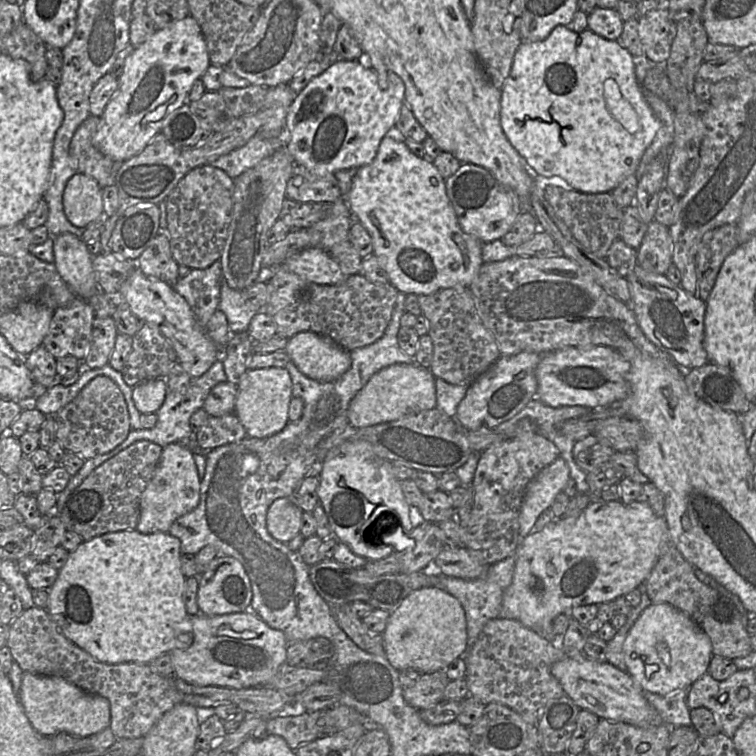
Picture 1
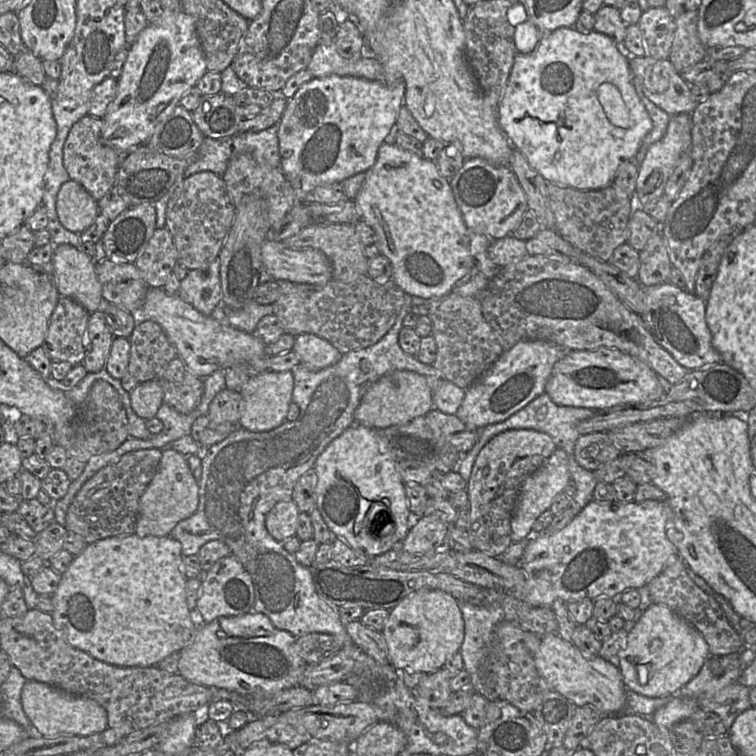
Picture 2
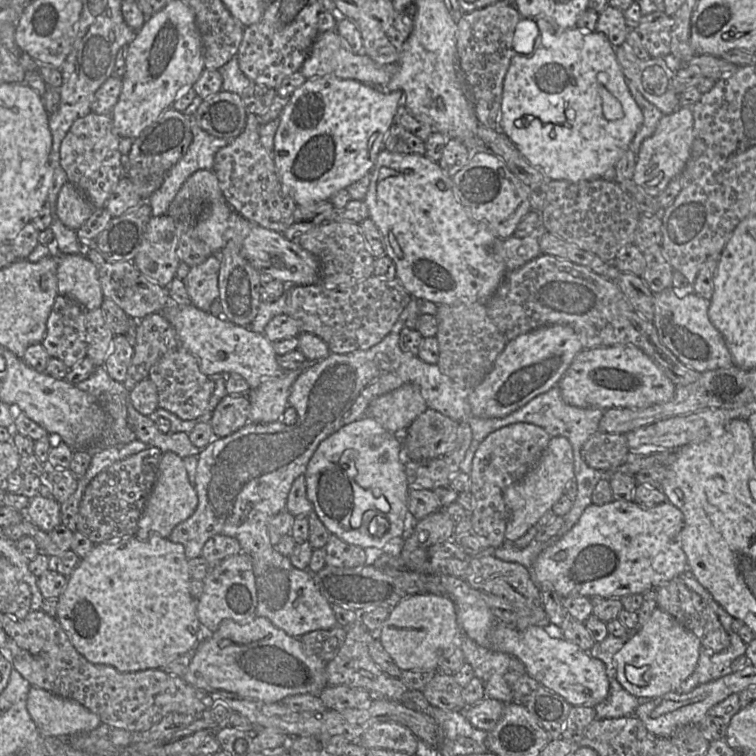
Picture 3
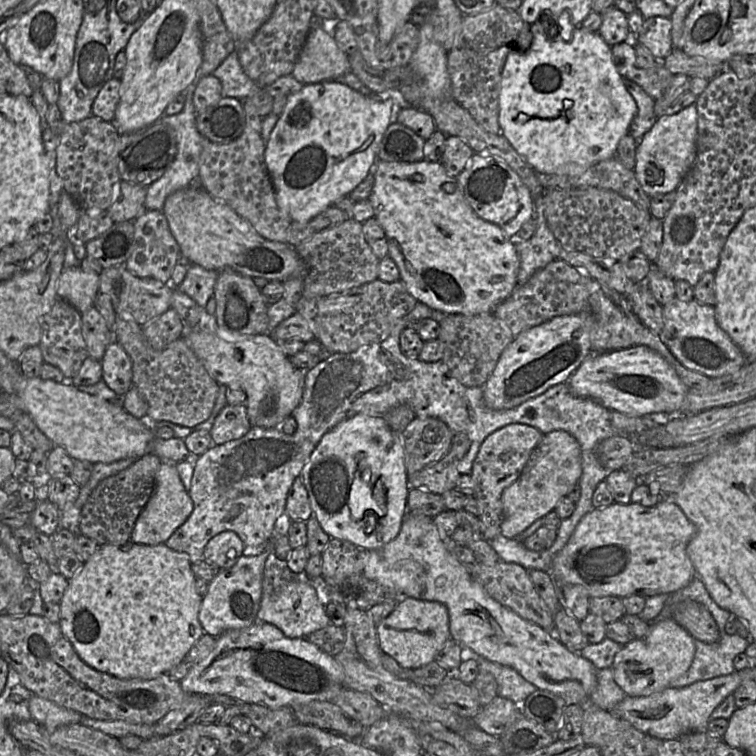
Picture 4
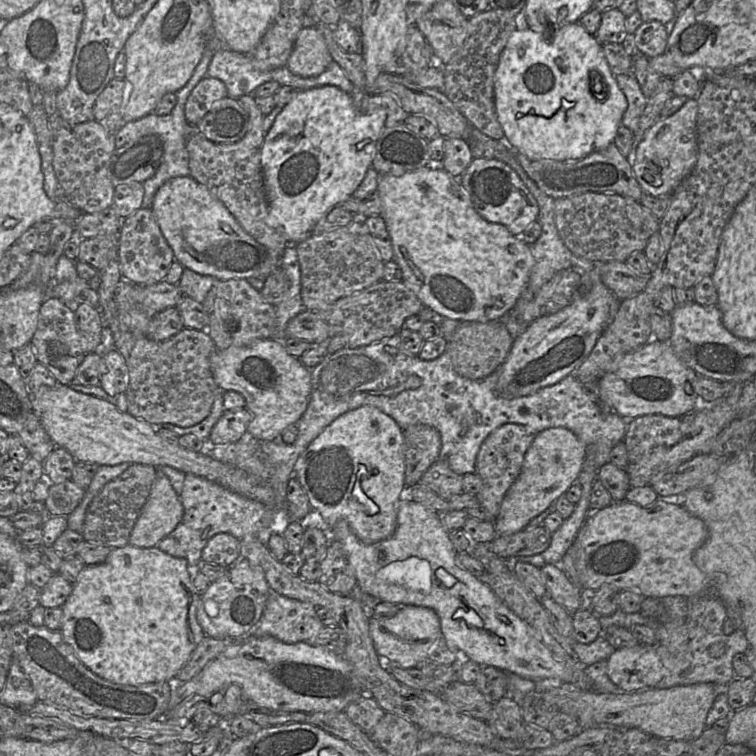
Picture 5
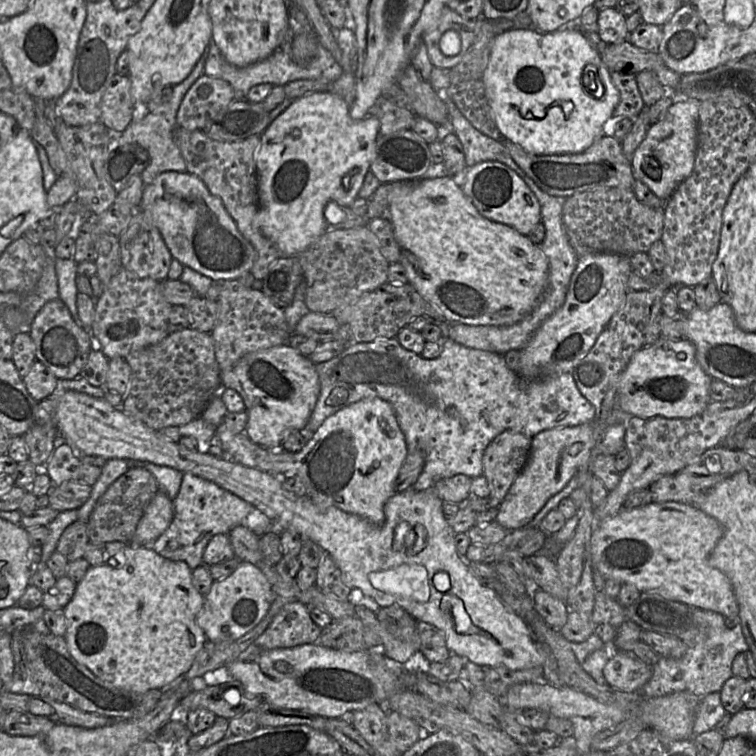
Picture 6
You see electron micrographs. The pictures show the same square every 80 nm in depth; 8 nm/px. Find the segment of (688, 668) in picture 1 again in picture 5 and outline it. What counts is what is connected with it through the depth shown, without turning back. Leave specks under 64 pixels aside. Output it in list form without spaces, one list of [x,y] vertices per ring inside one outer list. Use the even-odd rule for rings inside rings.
[[[639,643],[615,650],[608,659],[607,674],[621,692],[656,688],[666,674],[657,646]]]

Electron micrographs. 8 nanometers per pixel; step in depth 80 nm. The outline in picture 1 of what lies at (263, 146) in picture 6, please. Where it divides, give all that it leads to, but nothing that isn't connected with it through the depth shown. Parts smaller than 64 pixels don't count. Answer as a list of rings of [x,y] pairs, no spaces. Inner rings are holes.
[[[338,60],[320,75],[312,78],[310,82],[304,87],[304,89],[299,94],[297,94],[287,111],[285,130],[280,134],[279,137],[277,137],[277,139],[282,141],[283,145],[287,146],[296,164],[305,166],[319,176],[326,176],[327,174],[335,173],[338,170],[346,168],[360,168],[373,162],[378,153],[382,139],[392,127],[395,127],[397,118],[400,114],[402,106],[404,105],[404,102],[405,84],[397,74],[392,72],[387,75],[387,80],[383,81],[382,79],[378,79],[378,74],[374,68],[363,66],[359,60]]]

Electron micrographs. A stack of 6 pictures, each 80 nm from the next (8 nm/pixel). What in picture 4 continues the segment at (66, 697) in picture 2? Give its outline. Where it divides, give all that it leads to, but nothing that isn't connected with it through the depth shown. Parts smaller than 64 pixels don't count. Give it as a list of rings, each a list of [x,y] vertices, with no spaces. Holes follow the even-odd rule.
[[[33,693],[29,700],[29,711],[32,720],[48,731],[53,731],[60,726],[80,724],[84,717],[74,710],[61,707]]]

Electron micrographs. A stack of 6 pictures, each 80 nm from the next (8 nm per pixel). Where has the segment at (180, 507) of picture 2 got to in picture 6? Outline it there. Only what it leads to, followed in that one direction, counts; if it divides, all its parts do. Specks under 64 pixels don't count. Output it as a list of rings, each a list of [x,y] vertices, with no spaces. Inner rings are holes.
[[[158,490],[145,509],[131,543],[135,546],[150,546],[171,524],[173,501]]]

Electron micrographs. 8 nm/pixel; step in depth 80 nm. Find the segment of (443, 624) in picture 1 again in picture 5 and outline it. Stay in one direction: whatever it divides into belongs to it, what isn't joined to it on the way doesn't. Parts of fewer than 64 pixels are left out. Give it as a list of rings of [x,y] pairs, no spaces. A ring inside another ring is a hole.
[[[405,605],[391,618],[370,617],[369,631],[373,645],[381,659],[402,668],[420,667],[428,661],[429,649],[442,636],[437,613],[427,607]]]

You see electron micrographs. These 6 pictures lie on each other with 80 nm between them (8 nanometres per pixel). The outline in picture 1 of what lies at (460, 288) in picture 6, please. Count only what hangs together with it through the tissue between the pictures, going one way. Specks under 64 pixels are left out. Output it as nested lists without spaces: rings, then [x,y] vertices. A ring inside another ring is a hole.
[[[392,127],[382,139],[373,162],[358,169],[351,190],[344,196],[350,211],[355,221],[359,221],[370,233],[373,254],[381,260],[389,282],[399,292],[429,295],[445,288],[469,287],[484,264],[484,243],[462,230],[446,193],[446,179],[436,166],[412,153],[404,140],[398,139],[398,135],[402,135],[401,132]]]

